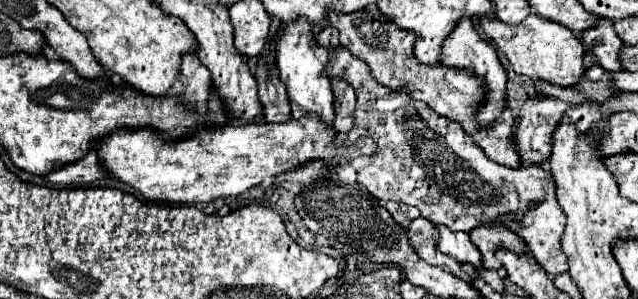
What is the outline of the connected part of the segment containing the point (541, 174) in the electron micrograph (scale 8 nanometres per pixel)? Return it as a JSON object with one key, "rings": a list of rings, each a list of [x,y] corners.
{"rings":[[[339,46],[337,50],[331,50],[327,74],[331,78],[333,76],[345,78],[355,88],[355,94],[357,94],[355,126],[349,132],[347,142],[357,140],[361,136],[371,136],[379,144],[379,150],[373,156],[355,158],[349,162],[357,170],[357,182],[363,188],[367,188],[369,194],[373,194],[377,200],[383,200],[383,202],[397,200],[397,202],[413,204],[419,208],[421,216],[425,216],[427,220],[441,222],[449,226],[451,230],[463,230],[463,232],[471,232],[475,226],[481,226],[481,224],[491,226],[499,222],[499,218],[503,218],[505,214],[515,214],[521,220],[521,216],[537,212],[535,216],[537,222],[535,220],[533,222],[513,220],[513,222],[507,222],[505,226],[521,236],[521,240],[529,246],[535,260],[545,268],[545,272],[551,278],[567,272],[567,262],[565,262],[565,254],[561,248],[561,236],[565,230],[565,214],[557,204],[555,184],[553,184],[553,176],[549,168],[529,166],[529,168],[513,170],[513,168],[507,168],[503,164],[489,160],[485,152],[473,142],[473,138],[469,138],[469,134],[461,130],[461,126],[457,126],[453,120],[445,116],[435,114],[425,102],[415,102],[413,98],[409,98],[407,92],[393,92],[387,86],[381,86],[373,78],[367,64],[355,58],[353,54],[349,54],[349,50],[345,50],[343,46]]]}

